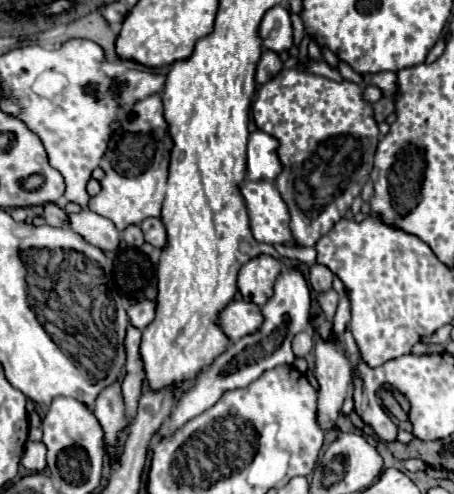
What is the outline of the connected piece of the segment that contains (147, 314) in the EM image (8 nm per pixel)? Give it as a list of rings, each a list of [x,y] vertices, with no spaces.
[[[142,300],[142,302],[132,304],[128,308],[130,326],[134,326],[138,330],[144,330],[154,320],[154,306],[156,306],[156,302],[148,302],[148,300]]]

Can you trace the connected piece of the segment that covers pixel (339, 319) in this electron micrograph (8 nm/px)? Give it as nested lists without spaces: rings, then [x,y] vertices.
[[[344,296],[344,298],[340,298],[338,312],[332,318],[332,322],[334,322],[334,334],[336,336],[342,336],[344,334],[344,328],[348,324],[348,320],[350,320],[350,300],[348,300],[348,296]]]

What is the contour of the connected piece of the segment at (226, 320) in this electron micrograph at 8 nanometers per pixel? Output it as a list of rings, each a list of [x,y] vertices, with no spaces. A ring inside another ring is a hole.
[[[246,300],[230,302],[218,318],[218,324],[222,326],[222,330],[232,342],[247,334],[255,333],[262,326],[262,322],[264,322],[264,316],[260,306]]]

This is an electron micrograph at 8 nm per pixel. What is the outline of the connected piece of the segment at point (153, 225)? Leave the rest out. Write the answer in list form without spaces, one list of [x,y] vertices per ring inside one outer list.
[[[146,218],[140,222],[140,228],[144,232],[144,240],[154,248],[162,248],[166,244],[166,230],[160,218]]]

